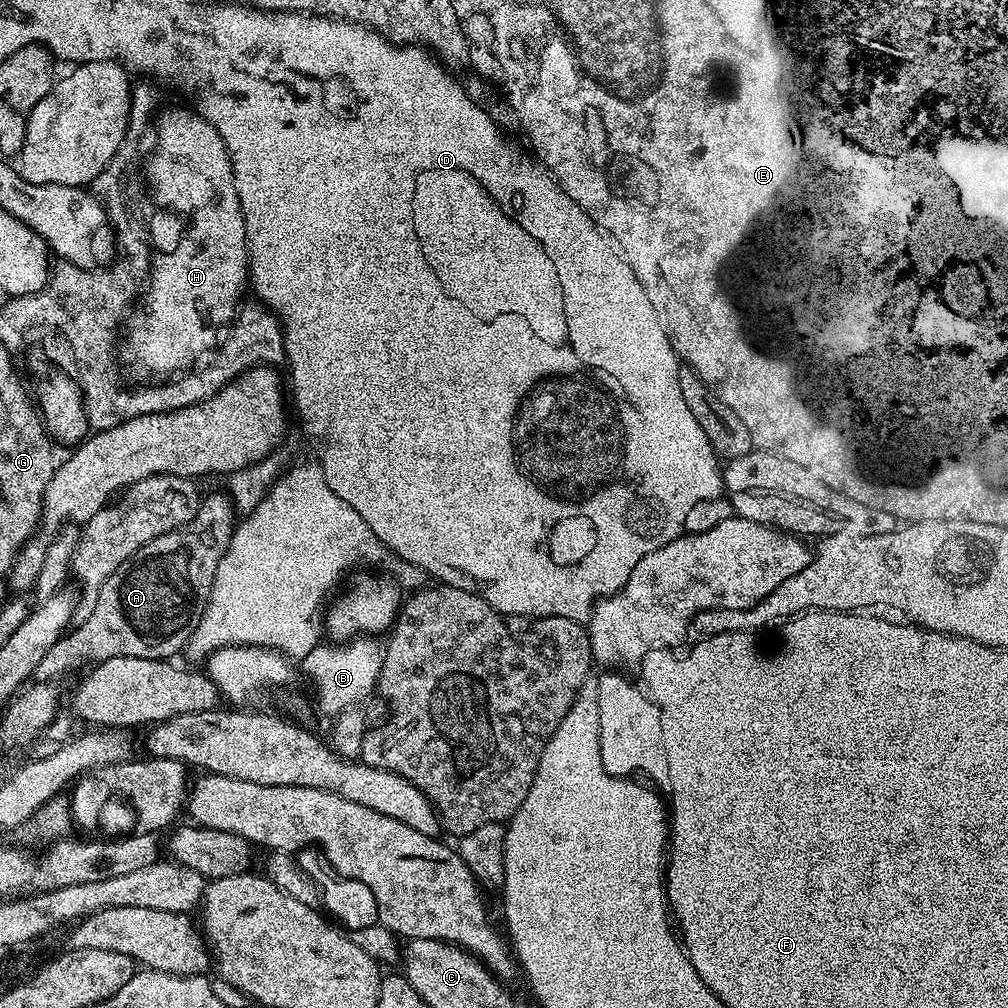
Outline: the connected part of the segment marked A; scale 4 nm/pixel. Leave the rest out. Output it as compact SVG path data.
M223 491L213 496L205 495L198 506L198 514L190 518L182 526L154 538L154 542L146 542L142 550L138 550L98 590L98 602L94 602L94 610L90 618L79 621L80 628L73 627L67 634L61 636L50 650L38 662L35 679L40 682L56 682L59 676L80 668L84 660L99 662L115 656L130 658L150 658L151 660L167 660L175 657L175 652L183 653L190 637L198 626L204 613L204 607L212 593L214 574L218 570L218 562L222 562L222 554L230 546L232 529L238 523L231 499Z

